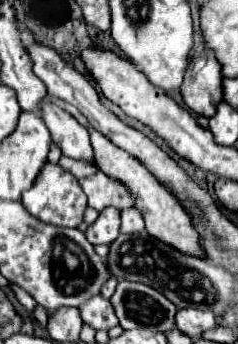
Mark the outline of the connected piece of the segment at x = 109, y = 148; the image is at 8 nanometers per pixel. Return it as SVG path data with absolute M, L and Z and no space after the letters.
M92 125L88 127L88 131L90 131L90 139L92 139L98 169L104 171L108 177L118 179L120 183L124 183L126 189L134 195L134 207L142 213L142 217L146 221L146 231L152 237L156 237L158 241L168 243L168 245L172 245L174 249L178 249L182 253L202 257L202 249L198 245L198 233L192 225L190 215L184 211L184 207L178 203L178 199L166 187L162 187L162 183L138 159L130 157L126 151L122 151L114 143L110 143L110 139L102 137L102 133L96 131Z

